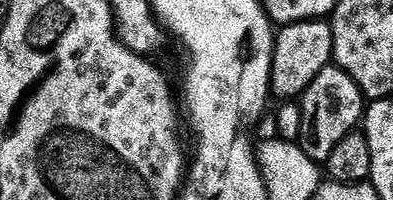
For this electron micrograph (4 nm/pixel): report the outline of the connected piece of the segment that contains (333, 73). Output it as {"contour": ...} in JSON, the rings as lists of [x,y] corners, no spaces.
{"contour":[[[331,63],[323,71],[319,71],[319,75],[315,75],[315,83],[307,87],[299,104],[303,111],[303,131],[299,142],[301,149],[312,161],[324,163],[331,151],[335,151],[335,147],[343,143],[345,136],[362,124],[367,98],[355,83],[355,79],[351,79],[351,75]]]}

